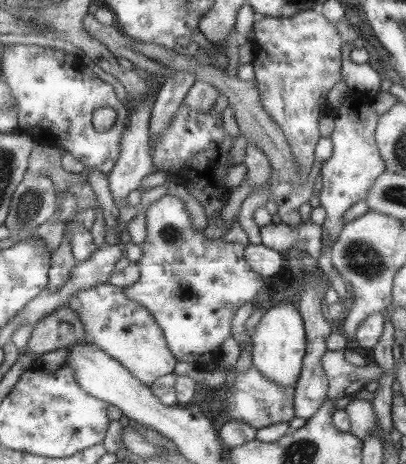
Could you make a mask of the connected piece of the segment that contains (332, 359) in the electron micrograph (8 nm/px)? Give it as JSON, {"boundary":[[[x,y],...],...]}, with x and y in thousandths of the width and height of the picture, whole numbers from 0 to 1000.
{"boundary":[[[805,754],[793,765],[793,793],[808,810],[810,858],[837,858],[887,836],[897,838],[911,819],[946,808],[946,797],[926,782],[874,789],[852,778],[847,754]]]}

